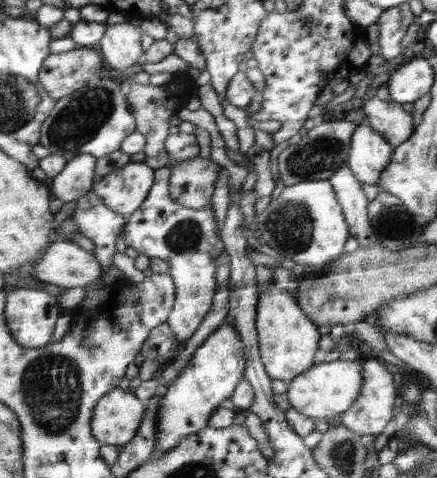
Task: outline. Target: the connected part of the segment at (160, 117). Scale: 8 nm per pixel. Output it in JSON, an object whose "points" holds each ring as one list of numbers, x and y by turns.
{"points":[[177,72,172,75,170,81,159,86,136,83,133,79,124,79,122,81,122,87,127,93,128,105,135,114,136,130,146,138,146,145,143,149,145,153,144,164,154,170,163,168,168,164,165,141,170,134,169,119,184,108,189,98,193,97,194,86,197,86,194,80,190,79,184,72]]}

